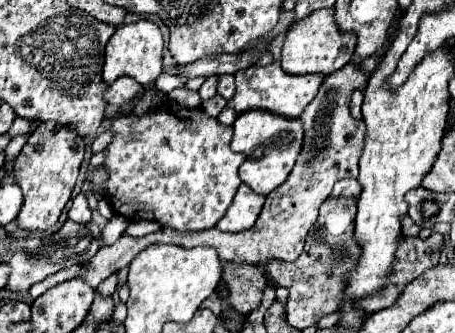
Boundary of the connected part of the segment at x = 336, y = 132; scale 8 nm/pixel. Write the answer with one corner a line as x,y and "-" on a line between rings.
347,64
345,68
329,74
319,88
319,94
307,104
303,114
299,116
305,126
305,142
303,150
289,174
289,178
267,194
265,206
255,222
253,228
245,232
219,232
217,228
197,230
197,232
177,232
171,228
159,228
153,234
143,238
133,238
123,234
115,244
103,246
91,260
83,262
83,270
79,278
83,278
91,288
97,288
107,276
115,274
119,268
129,266
131,260
151,244
177,244
181,248
197,248
197,246
211,246
217,250
221,260
245,262
245,264
263,264
271,258
279,260
295,260
303,252
303,240
311,226
317,220
319,206
329,198
331,188
337,180
343,178
357,178
359,168
359,154
363,148
363,134
365,124
361,120
351,118
349,114
349,96
353,90
363,90
367,84
363,72
355,64

